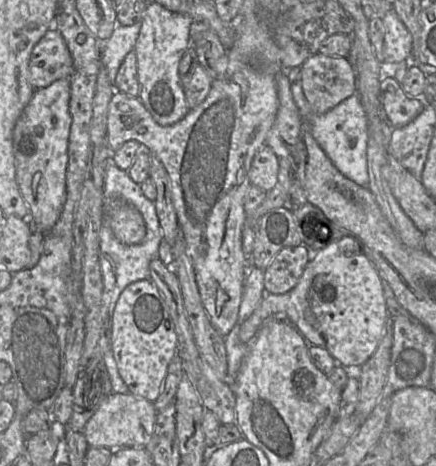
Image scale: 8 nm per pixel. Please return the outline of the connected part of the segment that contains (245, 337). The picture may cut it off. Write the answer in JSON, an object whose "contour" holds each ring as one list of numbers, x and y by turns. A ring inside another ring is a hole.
{"contour":[[342,238,318,252,312,252,299,282,284,294,266,293,251,316,240,326,239,338,247,344,260,325,270,317,286,319,306,339,309,345,326,349,336,362,350,370,357,370,373,355,386,331,389,313,379,272,356,240]]}

